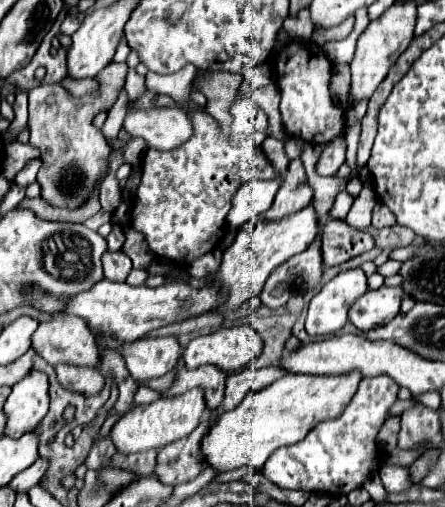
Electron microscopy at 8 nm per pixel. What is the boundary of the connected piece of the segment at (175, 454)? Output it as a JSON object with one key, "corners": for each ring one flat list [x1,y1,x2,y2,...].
{"corners":[[212,419,202,421,188,437,182,437,158,451,154,477,170,487,192,481,206,465,200,461,200,439,210,429]]}

